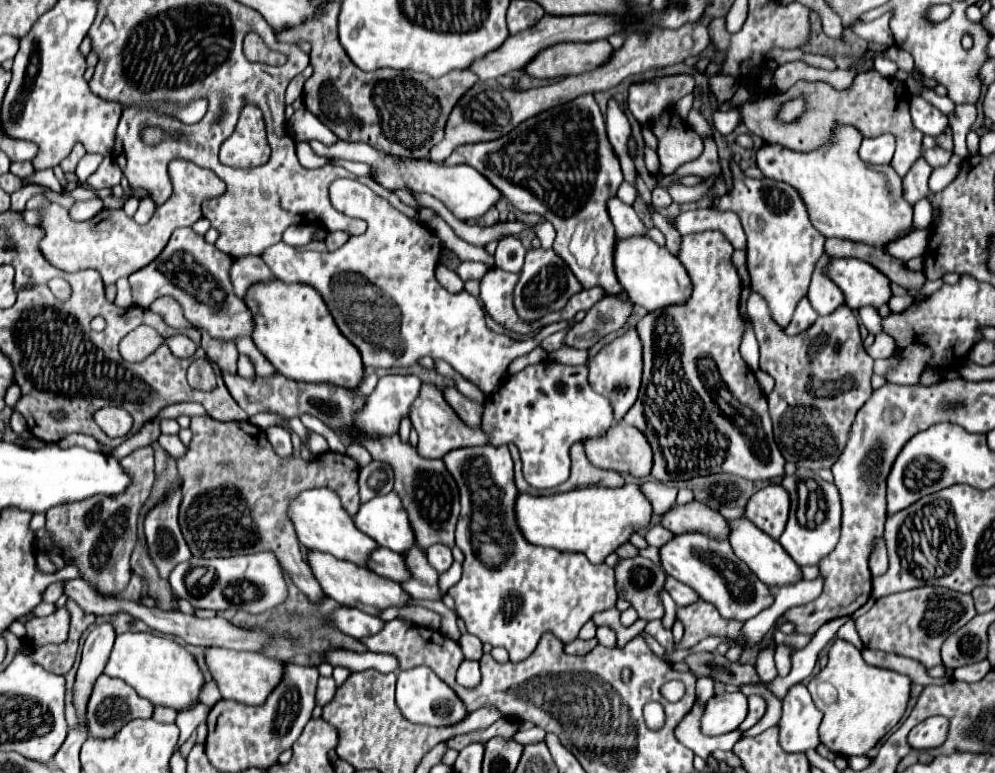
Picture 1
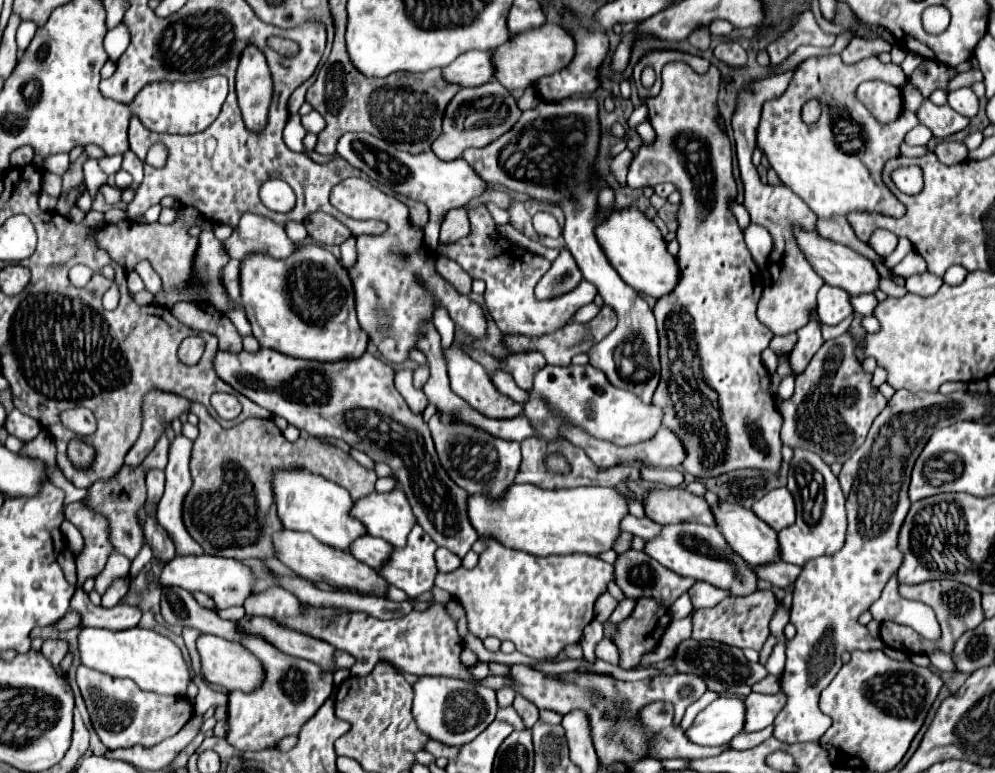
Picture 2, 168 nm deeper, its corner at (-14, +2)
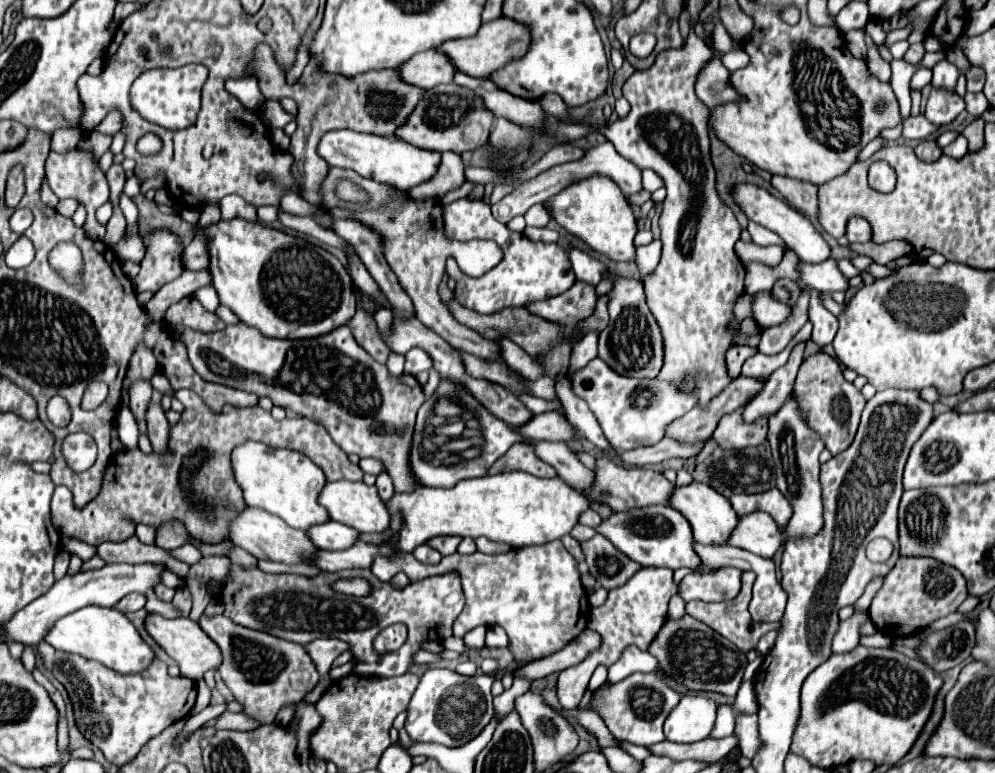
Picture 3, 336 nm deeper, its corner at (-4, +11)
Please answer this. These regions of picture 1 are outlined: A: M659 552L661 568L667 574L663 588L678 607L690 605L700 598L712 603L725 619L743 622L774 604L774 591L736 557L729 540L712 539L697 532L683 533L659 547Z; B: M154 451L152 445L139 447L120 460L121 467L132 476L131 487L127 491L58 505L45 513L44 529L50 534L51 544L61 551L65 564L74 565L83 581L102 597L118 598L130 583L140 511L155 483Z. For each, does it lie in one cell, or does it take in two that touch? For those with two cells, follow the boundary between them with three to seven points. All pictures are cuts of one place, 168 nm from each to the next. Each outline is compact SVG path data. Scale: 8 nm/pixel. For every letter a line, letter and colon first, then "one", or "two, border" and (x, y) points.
A: two, border (667, 575), (669, 574), (674, 579), (687, 584), (699, 597)
B: one

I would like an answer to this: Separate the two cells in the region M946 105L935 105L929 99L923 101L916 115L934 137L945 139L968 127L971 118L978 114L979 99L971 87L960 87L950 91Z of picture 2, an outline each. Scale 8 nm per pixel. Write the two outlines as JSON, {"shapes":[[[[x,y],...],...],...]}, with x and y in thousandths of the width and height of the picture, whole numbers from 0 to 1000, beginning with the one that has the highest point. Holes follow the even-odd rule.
{"shapes":[[[[969,111],[961,118],[955,118],[952,128],[952,136],[955,136],[959,144],[969,149],[969,151],[978,153],[984,145],[984,128],[977,119],[976,113]]],[[[934,128],[928,131],[921,149],[924,160],[929,162],[938,172],[939,177],[950,180],[973,164],[976,153],[965,149],[955,136],[940,136]]]]}

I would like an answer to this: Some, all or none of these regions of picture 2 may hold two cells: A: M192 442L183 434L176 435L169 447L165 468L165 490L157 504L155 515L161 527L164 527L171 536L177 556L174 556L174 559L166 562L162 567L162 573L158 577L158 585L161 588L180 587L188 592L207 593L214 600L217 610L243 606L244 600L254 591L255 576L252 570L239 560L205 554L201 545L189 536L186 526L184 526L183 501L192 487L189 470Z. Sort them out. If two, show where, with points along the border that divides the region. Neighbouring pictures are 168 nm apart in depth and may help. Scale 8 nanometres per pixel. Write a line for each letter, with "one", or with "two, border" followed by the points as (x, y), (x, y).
A: two, border (204, 554), (190, 554), (177, 556)

